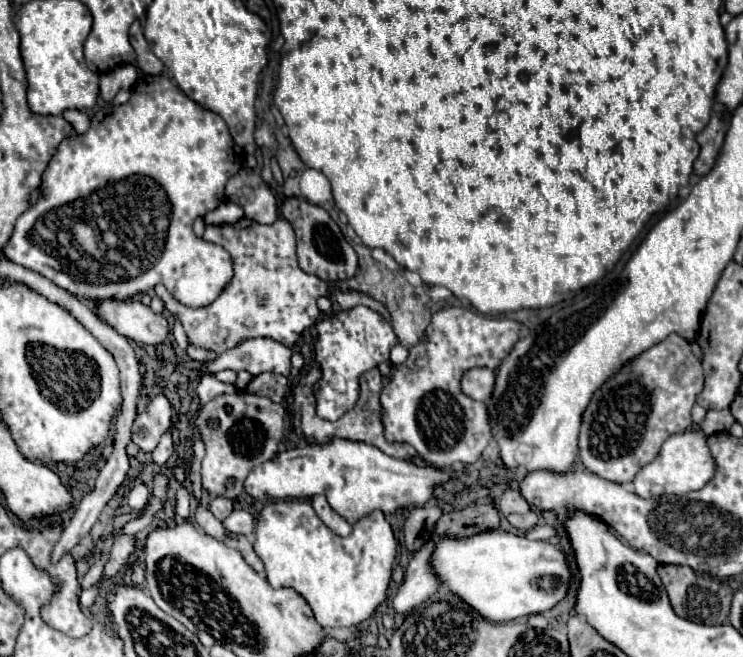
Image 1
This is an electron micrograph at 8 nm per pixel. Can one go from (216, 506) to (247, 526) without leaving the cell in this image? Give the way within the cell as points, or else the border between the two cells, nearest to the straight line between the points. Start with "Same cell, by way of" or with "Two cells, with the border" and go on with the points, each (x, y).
Two cells, with the border (222, 521), (224, 520), (224, 518), (227, 518), (237, 507)

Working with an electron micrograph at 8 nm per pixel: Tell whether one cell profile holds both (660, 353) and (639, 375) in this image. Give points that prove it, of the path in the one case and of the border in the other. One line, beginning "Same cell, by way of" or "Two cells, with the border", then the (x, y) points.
Same cell, by way of (642, 361)

